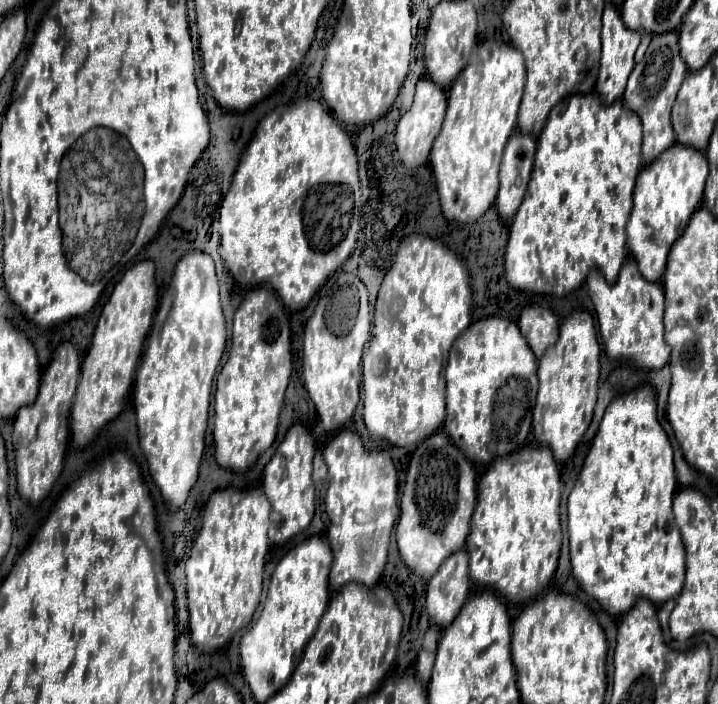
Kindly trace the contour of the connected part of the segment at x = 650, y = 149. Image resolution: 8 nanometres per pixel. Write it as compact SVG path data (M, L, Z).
M668 32L668 34L652 36L644 62L640 62L628 78L628 86L624 92L624 104L628 106L628 110L632 110L642 120L642 126L644 126L644 144L642 144L644 166L652 164L664 150L676 144L674 130L670 124L670 110L672 110L674 98L686 74L688 74L688 68L682 62L680 50L678 50L678 34Z

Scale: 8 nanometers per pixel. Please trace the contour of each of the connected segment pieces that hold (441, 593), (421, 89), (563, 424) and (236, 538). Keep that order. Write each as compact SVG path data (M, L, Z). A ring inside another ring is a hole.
M464 550L452 554L440 570L430 578L426 588L426 610L430 622L446 628L454 622L470 592L468 554Z
M420 78L420 82L416 84L416 96L414 96L414 104L412 108L400 118L398 128L396 128L396 148L398 148L398 156L400 162L408 168L418 168L422 164L428 162L428 156L432 152L432 144L442 128L444 122L444 114L446 114L446 96L442 92L442 88L438 84L434 84L430 78Z
M574 312L562 322L558 342L548 348L548 352L538 364L540 390L534 406L532 432L534 440L540 446L548 446L560 464L574 456L578 442L582 440L584 432L592 422L600 378L598 360L600 344L596 338L592 316L588 312Z
M260 488L254 490L216 490L204 510L204 524L186 562L186 594L188 594L188 614L190 614L190 640L198 654L214 652L226 646L232 636L250 624L262 596L264 566L270 549L268 528L270 522L270 502Z

